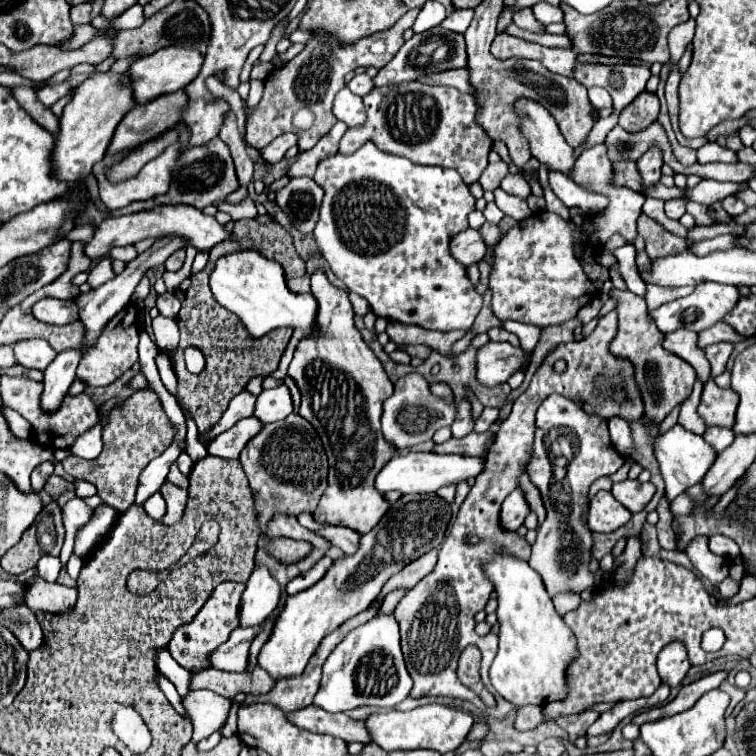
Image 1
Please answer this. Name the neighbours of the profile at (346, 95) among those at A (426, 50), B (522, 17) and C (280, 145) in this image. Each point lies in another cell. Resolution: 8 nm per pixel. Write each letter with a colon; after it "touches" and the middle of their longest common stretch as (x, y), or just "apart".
A: apart
B: apart
C: apart

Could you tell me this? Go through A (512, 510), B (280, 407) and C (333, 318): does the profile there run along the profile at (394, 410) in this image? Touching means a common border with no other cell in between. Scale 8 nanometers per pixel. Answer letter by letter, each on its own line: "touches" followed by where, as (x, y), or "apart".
A: apart
B: apart
C: touches (381, 417)

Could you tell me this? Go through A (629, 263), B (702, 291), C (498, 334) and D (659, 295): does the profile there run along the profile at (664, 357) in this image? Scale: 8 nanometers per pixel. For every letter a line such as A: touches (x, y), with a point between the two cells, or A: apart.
A: touches (634, 293)
B: touches (655, 324)
C: apart
D: touches (645, 305)

